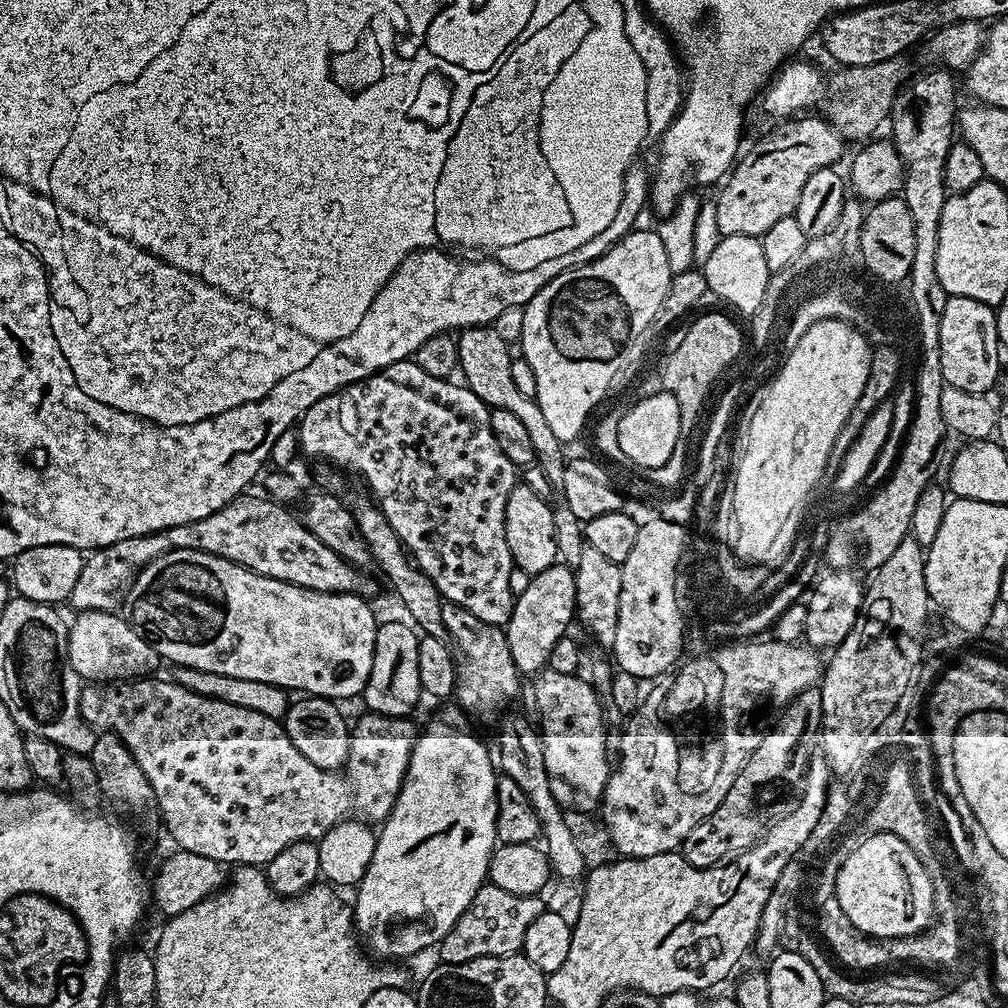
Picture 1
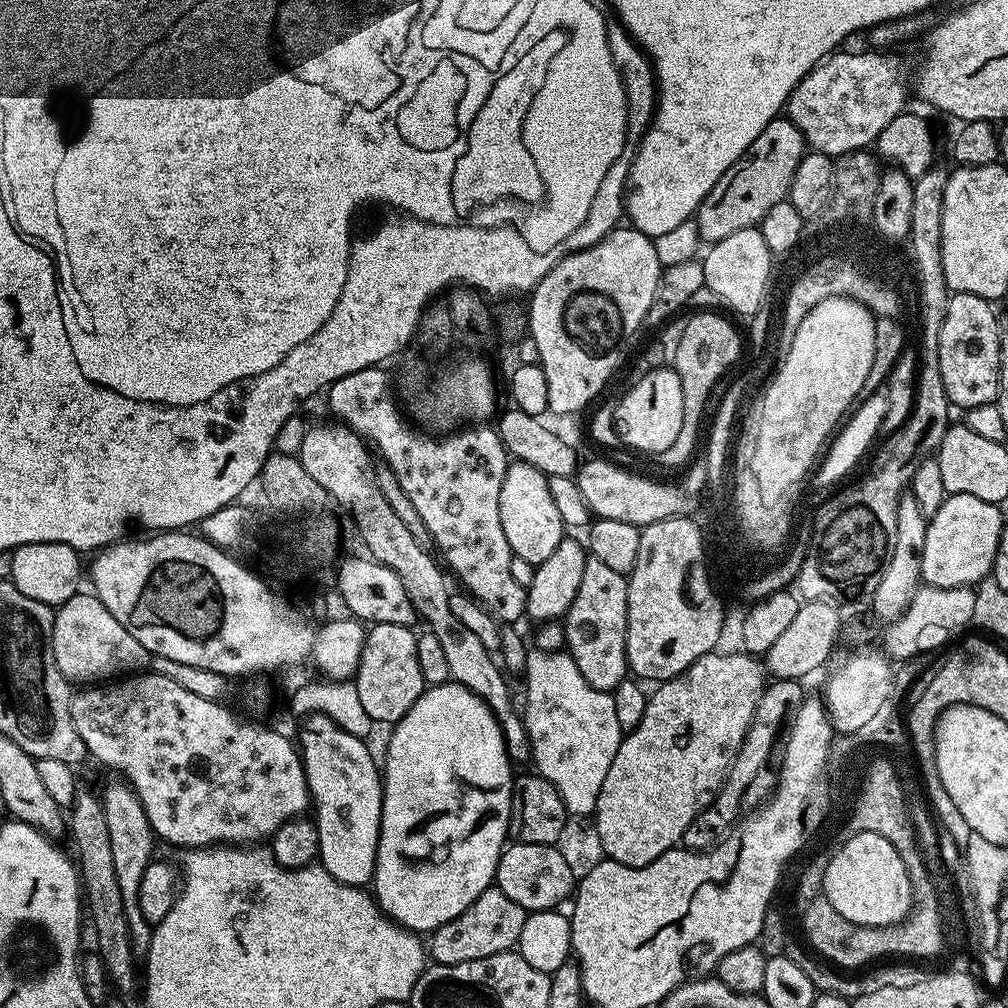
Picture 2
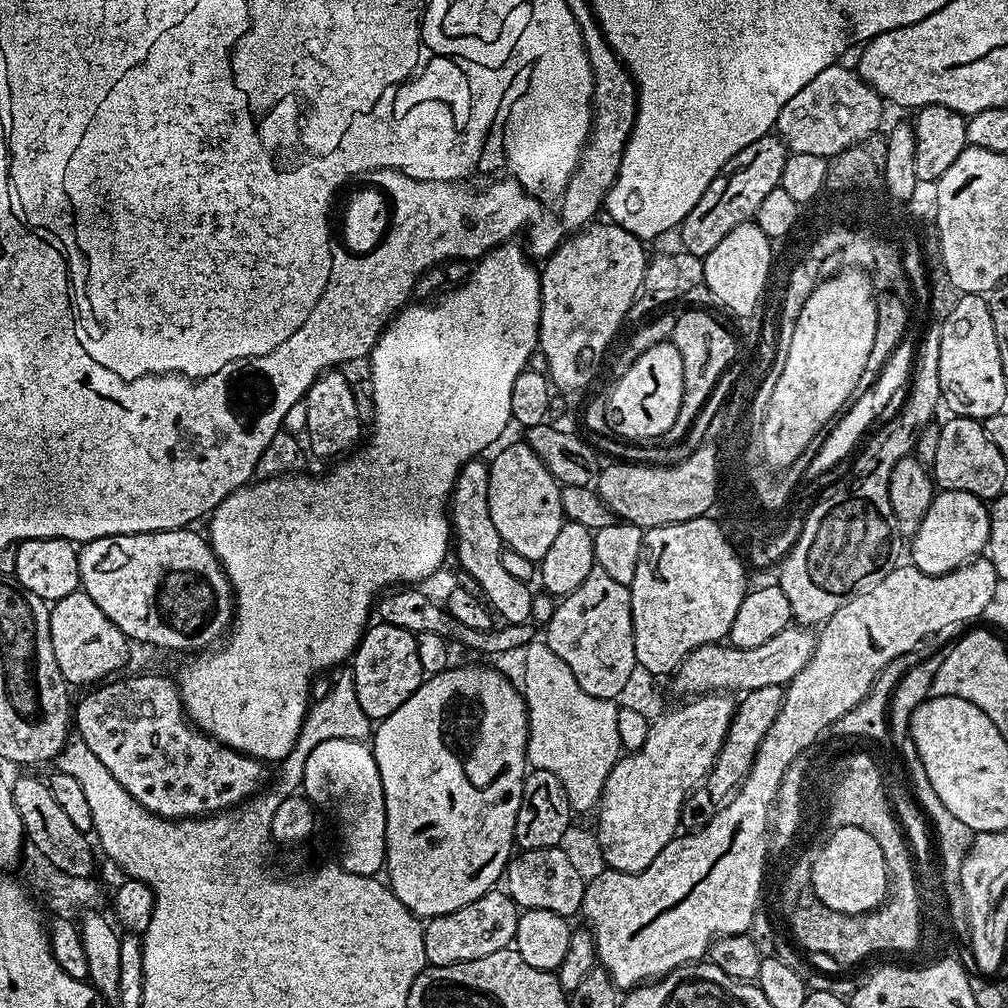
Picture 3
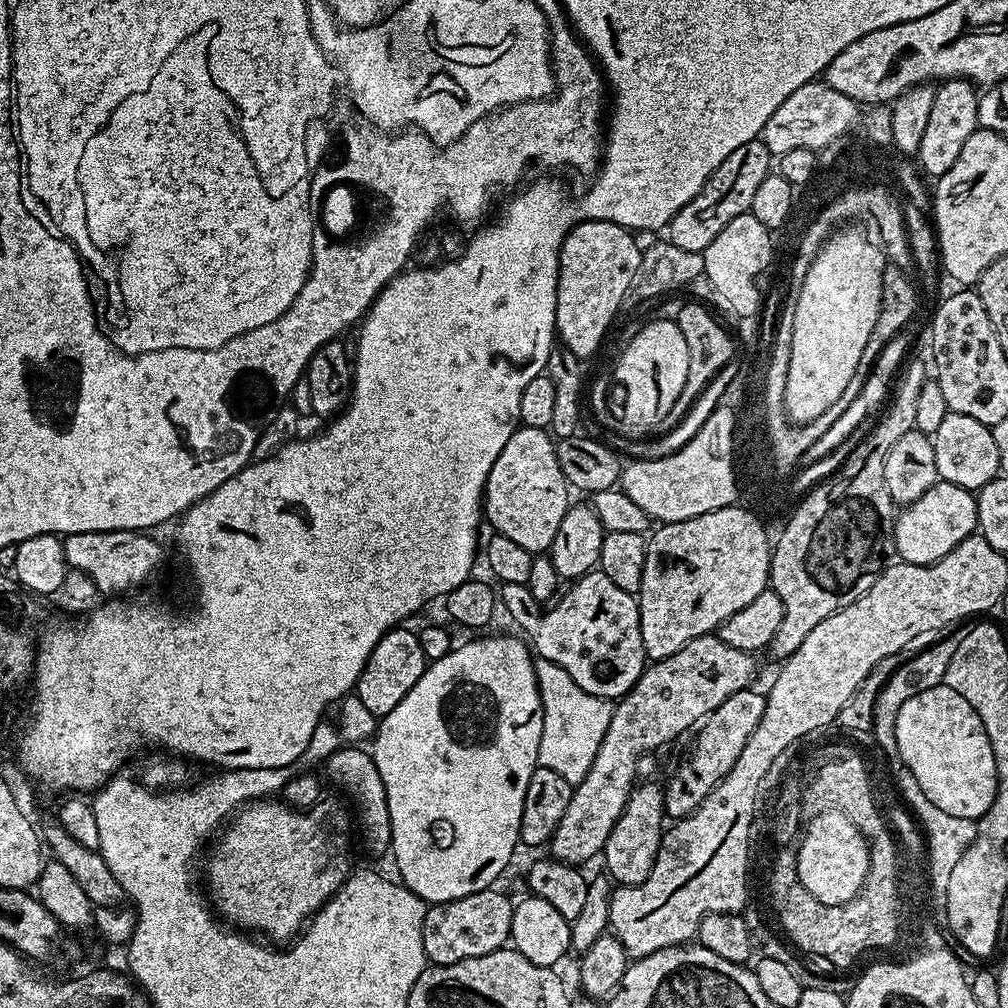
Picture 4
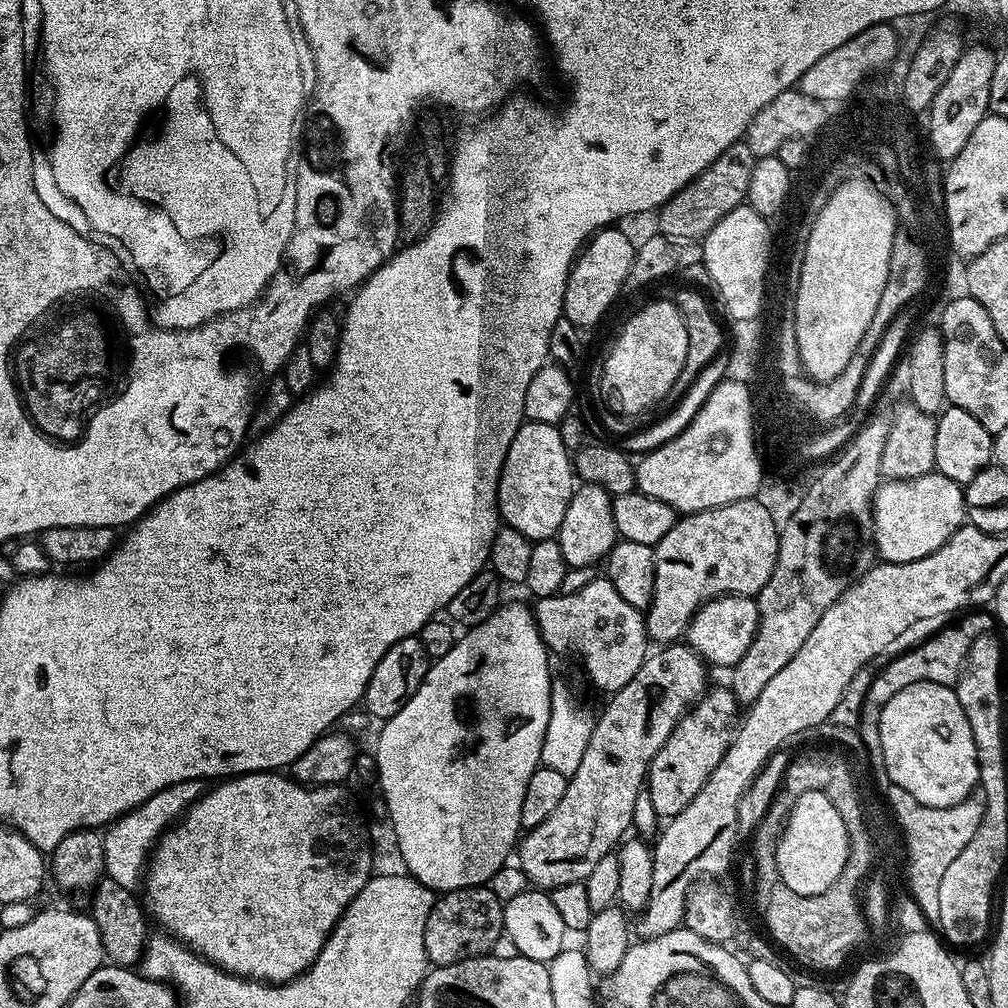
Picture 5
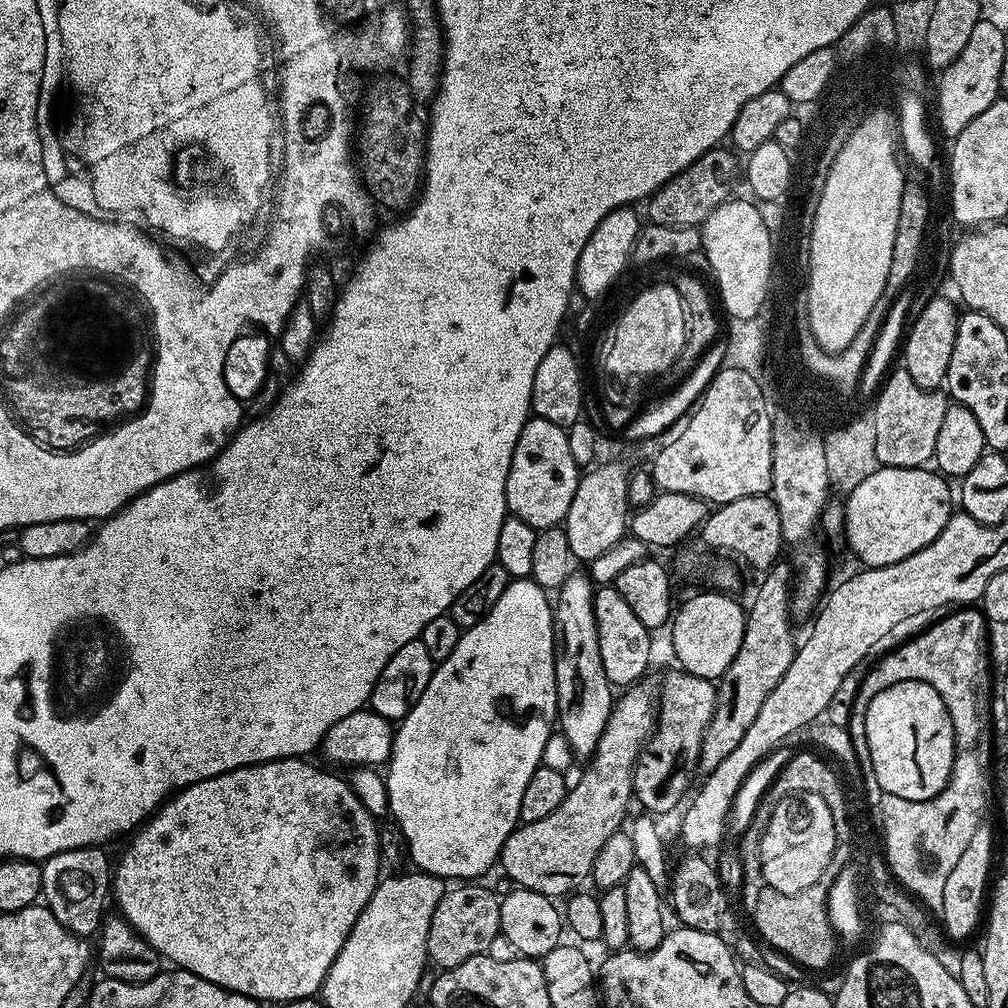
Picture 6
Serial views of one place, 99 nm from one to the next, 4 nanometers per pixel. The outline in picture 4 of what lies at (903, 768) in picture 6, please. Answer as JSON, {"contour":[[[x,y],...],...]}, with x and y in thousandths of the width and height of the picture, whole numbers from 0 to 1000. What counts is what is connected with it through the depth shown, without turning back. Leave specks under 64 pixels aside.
{"contour":[[[932,679],[917,685],[917,690],[909,690],[909,694],[901,694],[901,698],[897,698],[897,706],[893,706],[893,746],[897,746],[897,754],[905,758],[905,766],[913,770],[913,778],[917,778],[917,786],[921,786],[926,802],[938,804],[938,808],[946,808],[946,812],[966,814],[982,804],[990,780],[986,740],[982,740],[982,732],[978,728],[978,720],[974,720],[974,712],[970,712],[970,704],[966,704],[950,685]]]}

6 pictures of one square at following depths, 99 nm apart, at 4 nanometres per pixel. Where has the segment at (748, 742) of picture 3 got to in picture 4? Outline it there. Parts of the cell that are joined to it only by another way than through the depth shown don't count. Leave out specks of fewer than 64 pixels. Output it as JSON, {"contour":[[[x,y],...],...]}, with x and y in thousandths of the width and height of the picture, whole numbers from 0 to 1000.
{"contour":[[[743,681],[732,685],[732,688],[724,688],[712,704],[699,710],[689,727],[690,735],[687,738],[687,747],[672,760],[664,772],[663,778],[658,779],[659,809],[664,814],[680,813],[688,806],[694,803],[695,796],[728,764],[728,756],[744,736],[744,728],[756,716],[756,704],[760,704],[760,690],[757,686],[749,687],[749,682]]]}

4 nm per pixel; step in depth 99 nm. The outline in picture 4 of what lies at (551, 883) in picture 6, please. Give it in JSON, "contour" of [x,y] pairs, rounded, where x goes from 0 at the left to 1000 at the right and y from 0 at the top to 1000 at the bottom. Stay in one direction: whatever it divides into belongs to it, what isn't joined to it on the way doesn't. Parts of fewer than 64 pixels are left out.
{"contour":[[[703,629],[681,637],[681,641],[665,649],[665,653],[644,658],[626,687],[616,690],[610,699],[604,723],[597,732],[588,759],[575,778],[568,781],[565,800],[562,800],[562,808],[558,808],[558,815],[554,815],[554,823],[550,823],[546,834],[547,852],[574,859],[583,851],[598,846],[601,831],[605,831],[605,823],[609,823],[632,777],[630,757],[635,748],[650,747],[658,738],[673,733],[682,722],[689,723],[699,710],[712,704],[712,700],[716,700],[716,696],[720,696],[724,688],[732,688],[732,685],[743,682],[750,671],[750,655],[747,648],[728,645],[728,641],[720,641],[720,637],[716,637],[713,630]]]}

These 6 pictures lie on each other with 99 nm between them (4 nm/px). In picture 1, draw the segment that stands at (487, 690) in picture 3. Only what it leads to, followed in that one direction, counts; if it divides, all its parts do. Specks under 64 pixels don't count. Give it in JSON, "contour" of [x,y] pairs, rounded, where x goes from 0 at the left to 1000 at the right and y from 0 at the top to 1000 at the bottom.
{"contour":[[[451,705],[442,707],[438,714],[427,715],[422,722],[420,719],[414,729],[395,792],[373,830],[371,851],[367,851],[367,859],[352,882],[351,921],[370,949],[413,948],[424,940],[432,941],[484,873],[488,845],[494,838],[494,762],[483,740],[456,719],[462,714],[461,707]]]}

